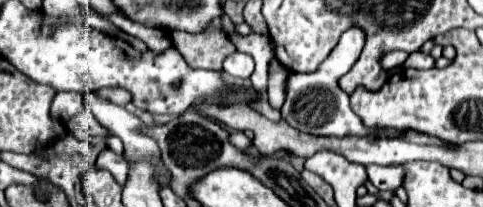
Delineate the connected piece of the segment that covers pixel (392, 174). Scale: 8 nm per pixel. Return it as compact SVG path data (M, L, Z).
M372 164L366 166L366 172L368 172L368 180L378 190L397 190L404 180L404 174L406 174L404 168L398 168L398 166L384 168L384 166L372 166Z

